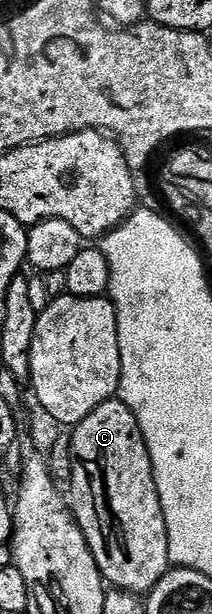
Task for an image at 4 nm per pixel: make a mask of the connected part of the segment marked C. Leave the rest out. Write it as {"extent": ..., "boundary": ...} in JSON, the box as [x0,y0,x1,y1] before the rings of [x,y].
{"extent":[68,398,172,594],"boundary":[[[120,398],[96,406],[88,418],[73,425],[71,438],[72,478],[68,496],[72,501],[74,519],[90,547],[102,579],[111,589],[135,594],[149,594],[172,565],[168,554],[168,526],[156,490],[152,458],[144,442],[144,434],[136,422],[136,414]]]}

